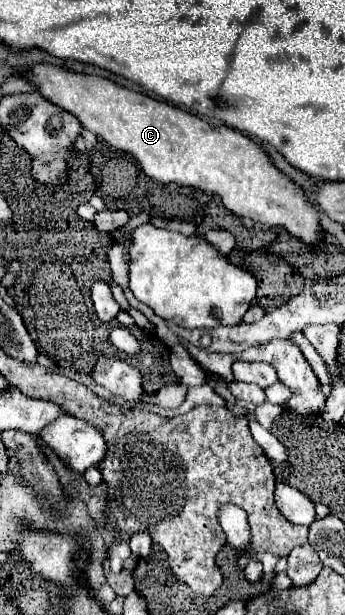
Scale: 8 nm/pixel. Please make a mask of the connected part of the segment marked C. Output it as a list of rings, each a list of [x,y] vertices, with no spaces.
[[[34,65],[28,77],[44,97],[76,115],[82,127],[108,141],[114,149],[134,155],[150,179],[216,193],[230,213],[272,227],[280,225],[312,249],[318,249],[324,241],[318,209],[312,207],[304,191],[272,163],[262,145],[240,131],[224,125],[214,129],[188,111],[134,93],[104,77],[80,75],[54,65]]]

